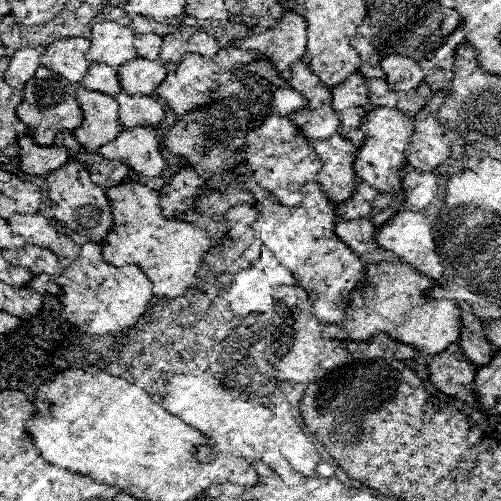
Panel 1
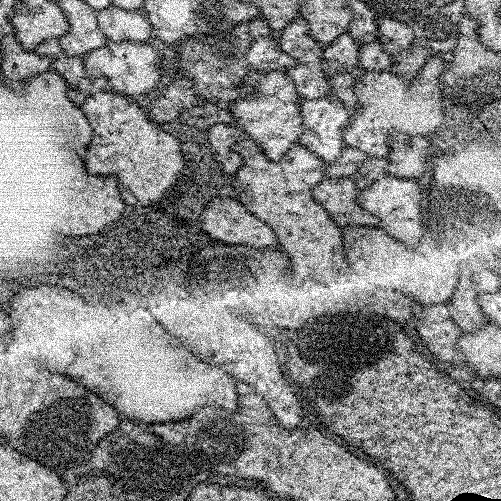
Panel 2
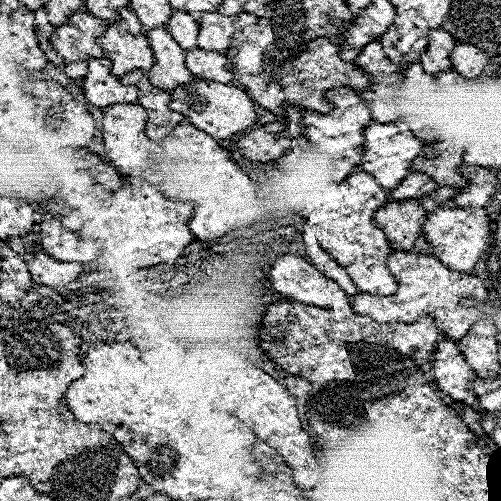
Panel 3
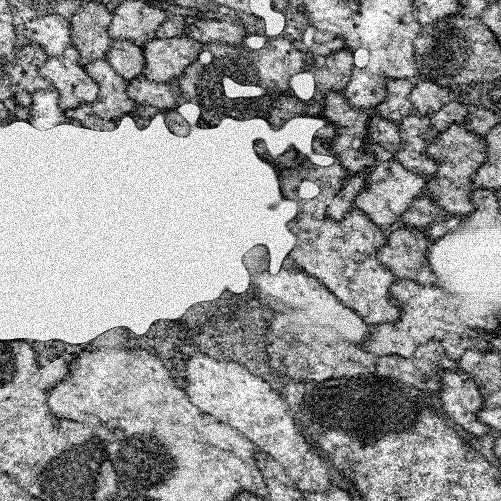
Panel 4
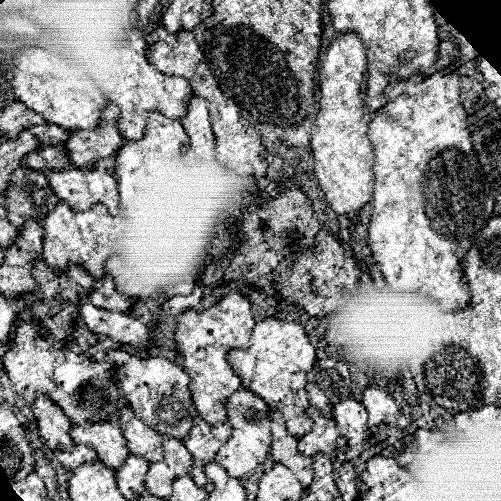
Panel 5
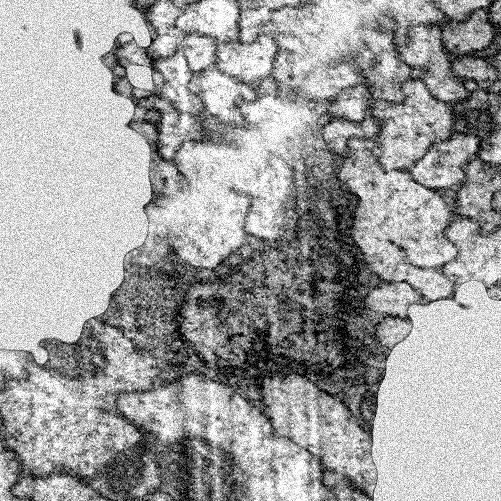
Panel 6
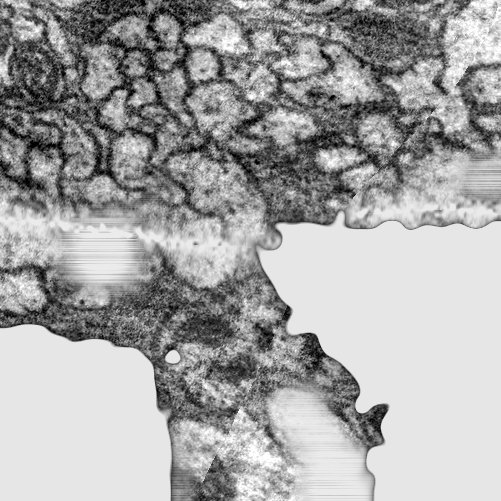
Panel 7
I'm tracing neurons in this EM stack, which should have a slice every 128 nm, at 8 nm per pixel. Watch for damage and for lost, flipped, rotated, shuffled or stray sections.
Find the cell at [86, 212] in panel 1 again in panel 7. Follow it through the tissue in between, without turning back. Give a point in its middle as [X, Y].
[129, 153]

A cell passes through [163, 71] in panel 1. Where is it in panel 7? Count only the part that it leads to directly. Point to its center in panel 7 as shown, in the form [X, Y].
[257, 84]

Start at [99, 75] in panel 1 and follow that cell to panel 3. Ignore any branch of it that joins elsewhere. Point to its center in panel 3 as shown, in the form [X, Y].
[184, 28]

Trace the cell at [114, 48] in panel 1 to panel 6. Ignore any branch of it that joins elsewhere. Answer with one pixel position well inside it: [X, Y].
[218, 17]

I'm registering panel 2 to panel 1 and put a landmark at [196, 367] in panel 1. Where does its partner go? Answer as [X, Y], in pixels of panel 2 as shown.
[154, 289]

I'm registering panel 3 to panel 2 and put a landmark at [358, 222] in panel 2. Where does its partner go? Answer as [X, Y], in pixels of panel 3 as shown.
[401, 248]

